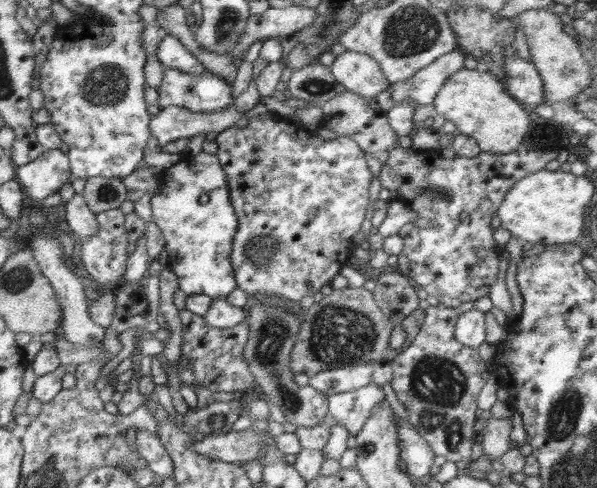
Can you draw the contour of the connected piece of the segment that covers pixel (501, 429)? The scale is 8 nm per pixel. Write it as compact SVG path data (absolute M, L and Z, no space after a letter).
M492 417L486 421L482 435L482 447L484 453L492 460L499 460L504 452L515 446L510 440L512 431L512 418Z

